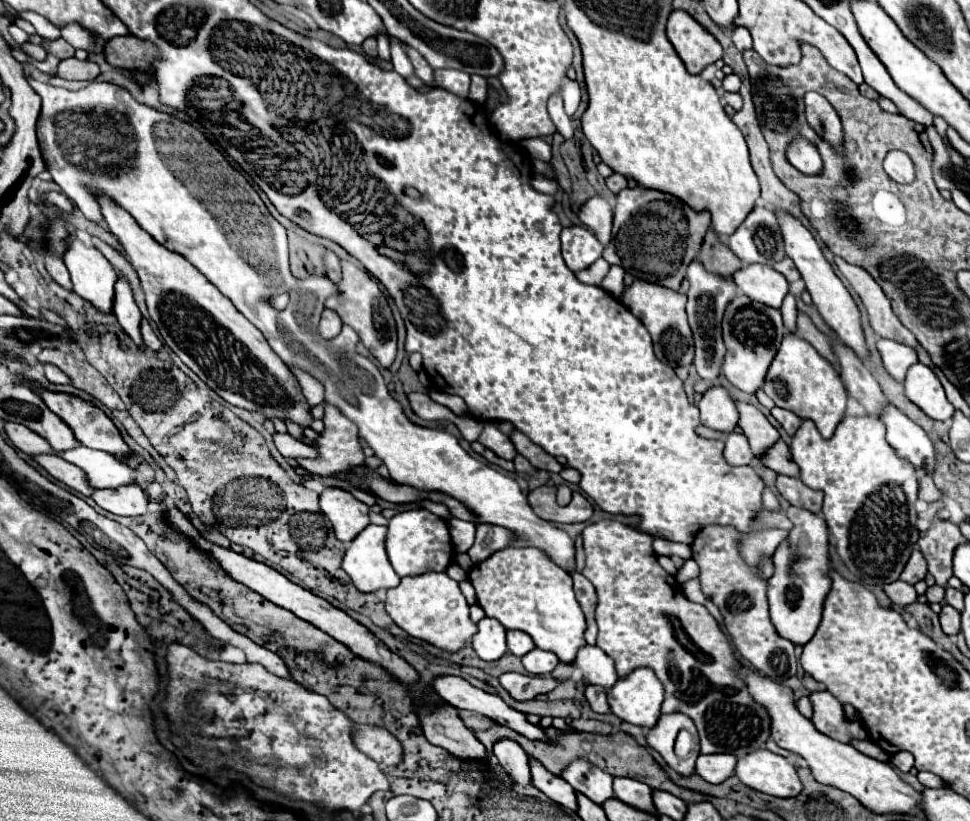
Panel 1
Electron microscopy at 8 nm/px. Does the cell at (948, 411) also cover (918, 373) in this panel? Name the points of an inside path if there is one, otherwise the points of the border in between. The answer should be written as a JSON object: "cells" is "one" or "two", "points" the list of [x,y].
{"cells":"one","points":[[946,412]]}

